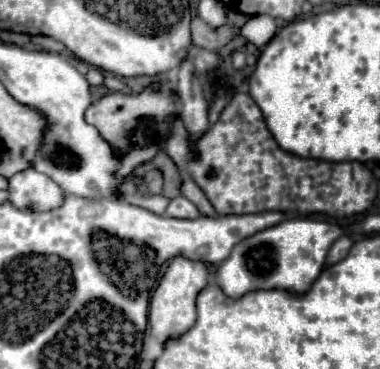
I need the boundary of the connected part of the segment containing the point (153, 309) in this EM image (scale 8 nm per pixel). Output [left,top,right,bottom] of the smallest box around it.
[148,256,208,344]

